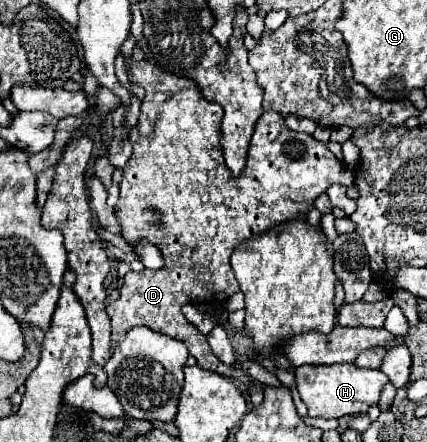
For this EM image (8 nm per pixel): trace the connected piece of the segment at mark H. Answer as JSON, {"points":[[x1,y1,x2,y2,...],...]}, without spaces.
{"points":[[354,363,340,365,302,365,296,369,296,389,300,399,308,405,310,417,334,417,344,415,362,415,368,413,372,403,378,403,382,387,388,383,388,377,380,369,360,369]]}

